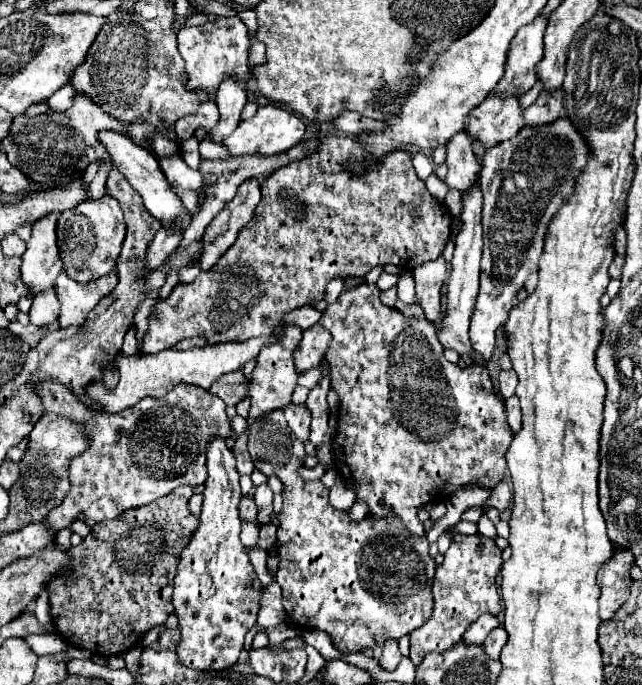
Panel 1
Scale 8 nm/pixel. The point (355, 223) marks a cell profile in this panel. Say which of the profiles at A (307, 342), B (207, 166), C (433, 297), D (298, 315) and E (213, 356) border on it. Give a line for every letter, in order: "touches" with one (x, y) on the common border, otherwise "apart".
A: apart
B: touches (295, 160)
C: touches (426, 261)
D: touches (296, 308)
E: touches (243, 340)

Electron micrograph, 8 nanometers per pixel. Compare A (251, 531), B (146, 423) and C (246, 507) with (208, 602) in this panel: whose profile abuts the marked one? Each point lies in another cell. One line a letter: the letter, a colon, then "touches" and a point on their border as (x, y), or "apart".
A: touches (239, 536)
B: touches (206, 453)
C: touches (238, 509)

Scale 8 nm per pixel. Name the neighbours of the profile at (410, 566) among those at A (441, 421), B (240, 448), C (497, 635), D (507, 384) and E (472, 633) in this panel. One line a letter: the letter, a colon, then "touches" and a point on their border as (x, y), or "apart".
A: touches (401, 521)
B: touches (249, 452)
C: apart
D: apart
E: apart

